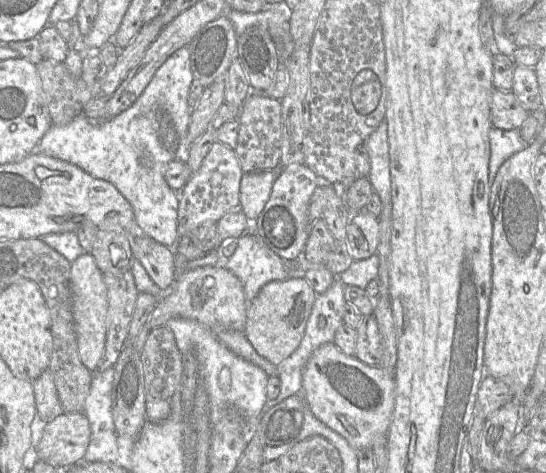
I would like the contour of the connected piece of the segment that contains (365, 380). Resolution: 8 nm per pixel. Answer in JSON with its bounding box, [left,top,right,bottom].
[302,342,395,450]

